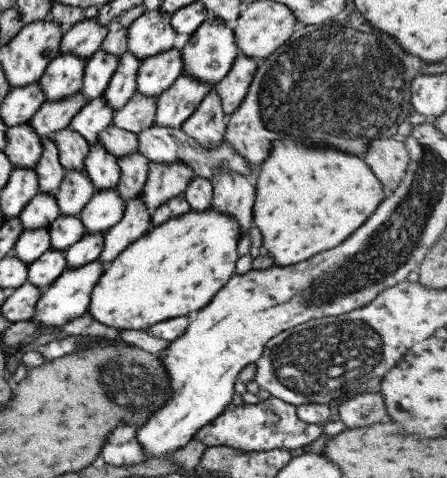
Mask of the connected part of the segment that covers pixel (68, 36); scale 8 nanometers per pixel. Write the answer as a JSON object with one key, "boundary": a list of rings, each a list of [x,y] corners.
{"boundary":[[[95,17],[80,21],[63,32],[60,38],[59,53],[70,53],[86,61],[99,49],[106,32],[107,28],[100,26],[95,21]]]}

